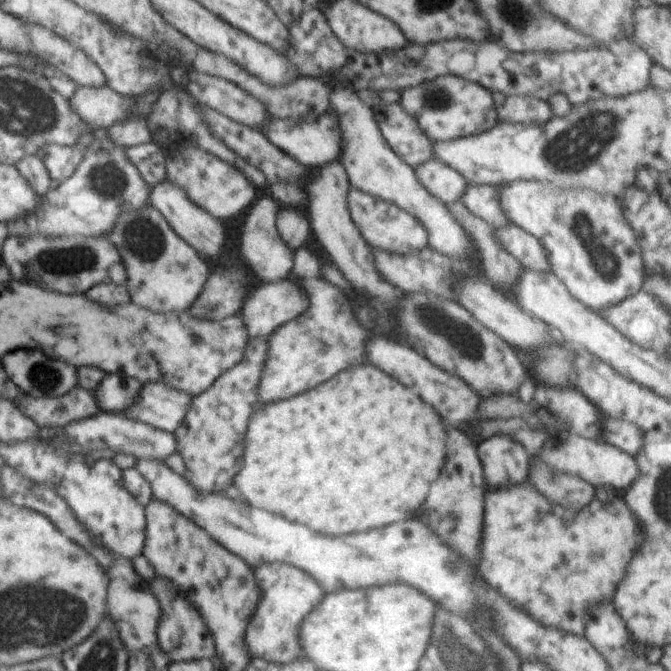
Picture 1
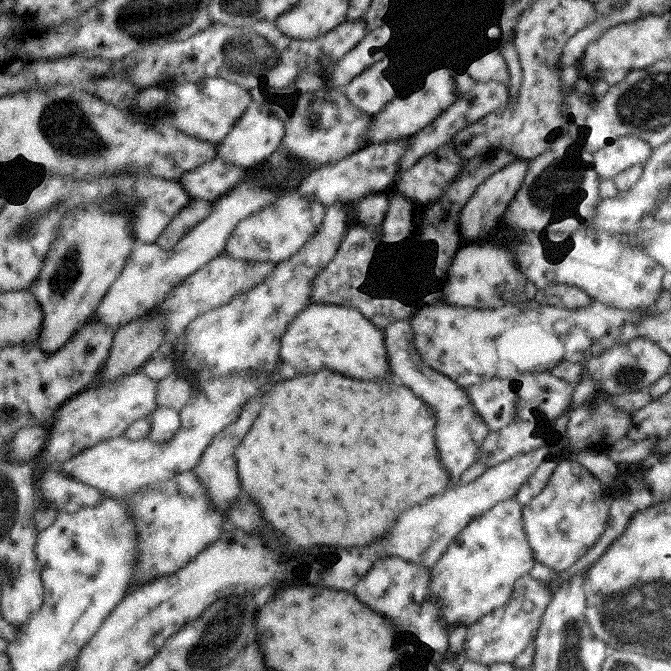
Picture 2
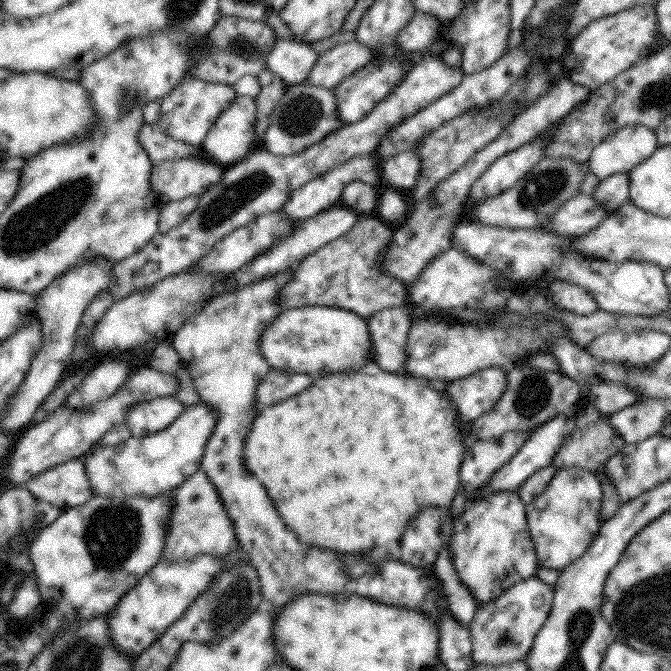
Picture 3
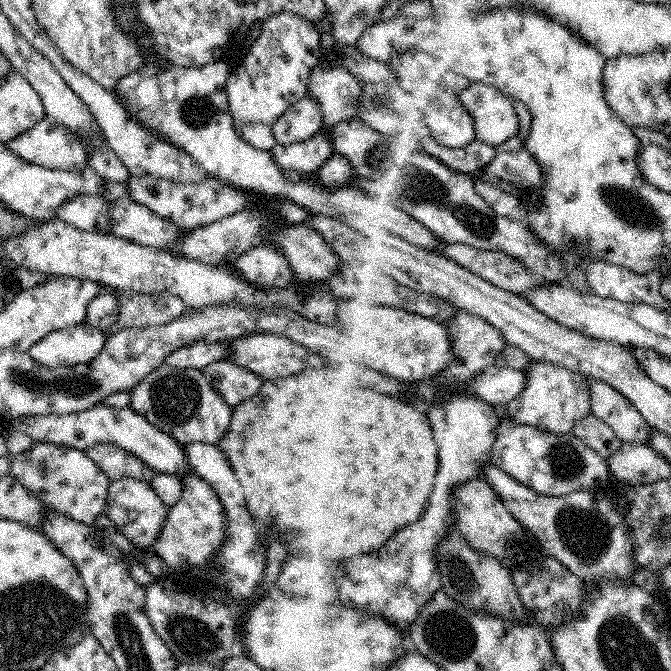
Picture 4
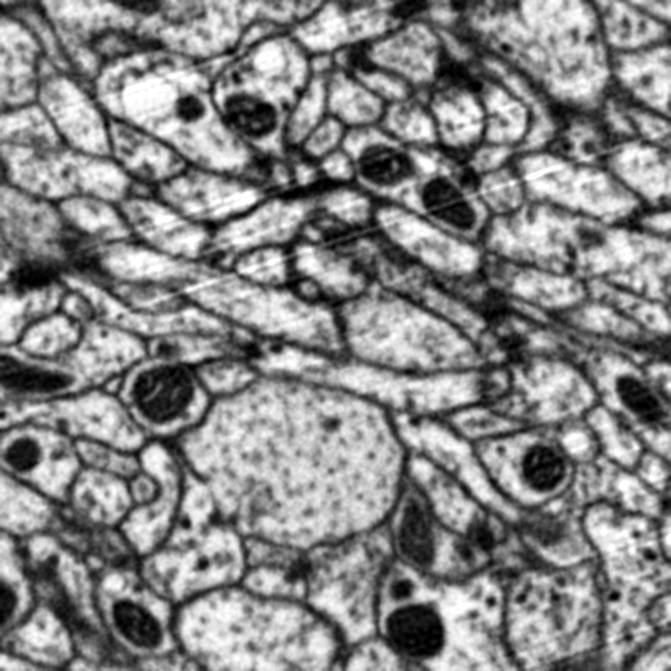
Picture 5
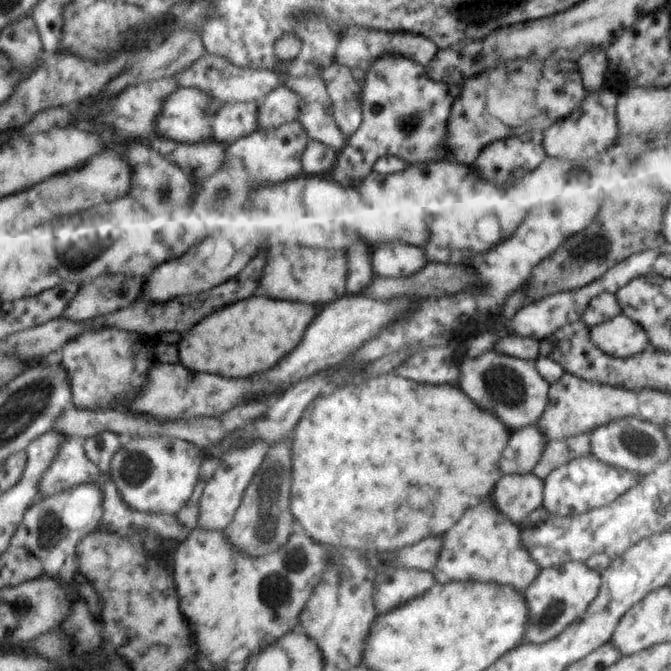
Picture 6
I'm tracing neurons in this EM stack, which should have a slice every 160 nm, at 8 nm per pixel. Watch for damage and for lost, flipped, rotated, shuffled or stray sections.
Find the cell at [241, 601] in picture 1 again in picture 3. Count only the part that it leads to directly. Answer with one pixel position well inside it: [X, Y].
[492, 550]

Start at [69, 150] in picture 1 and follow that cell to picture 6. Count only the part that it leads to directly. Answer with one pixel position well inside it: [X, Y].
[649, 118]

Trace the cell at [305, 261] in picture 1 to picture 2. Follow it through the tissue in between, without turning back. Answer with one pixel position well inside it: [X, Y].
[325, 336]

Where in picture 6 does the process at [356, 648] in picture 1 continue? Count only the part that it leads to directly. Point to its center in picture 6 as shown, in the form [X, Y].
[449, 635]

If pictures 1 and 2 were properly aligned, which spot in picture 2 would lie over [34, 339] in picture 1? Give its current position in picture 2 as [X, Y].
[636, 339]

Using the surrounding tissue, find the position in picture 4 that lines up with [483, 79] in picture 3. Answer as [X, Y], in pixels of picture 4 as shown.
[191, 80]

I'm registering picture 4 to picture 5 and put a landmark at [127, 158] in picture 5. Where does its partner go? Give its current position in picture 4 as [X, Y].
[136, 163]

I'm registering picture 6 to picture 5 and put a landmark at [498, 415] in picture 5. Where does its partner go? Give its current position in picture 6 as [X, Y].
[179, 414]

